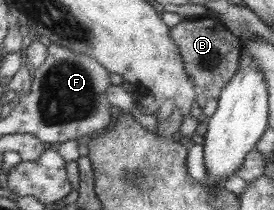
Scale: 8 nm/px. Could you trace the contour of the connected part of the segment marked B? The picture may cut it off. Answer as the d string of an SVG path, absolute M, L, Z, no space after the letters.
M201 16L197 19L181 20L171 27L170 38L176 43L185 71L194 83L195 102L205 120L211 118L218 104L222 88L231 81L238 69L242 41L232 35L219 18Z

